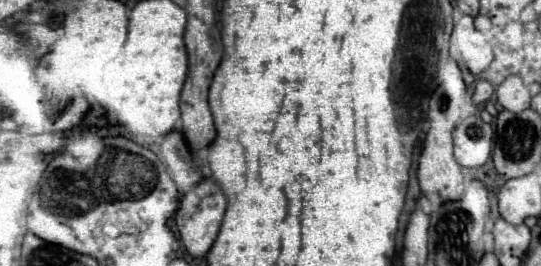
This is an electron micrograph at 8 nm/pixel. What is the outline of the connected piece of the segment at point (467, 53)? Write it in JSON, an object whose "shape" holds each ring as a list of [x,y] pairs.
{"shape":[[[464,17],[456,27],[454,27],[454,39],[456,45],[462,53],[462,57],[468,63],[468,69],[474,75],[480,75],[484,69],[488,69],[488,65],[494,59],[494,51],[492,45],[486,41],[486,37],[474,27],[472,17]]]}

